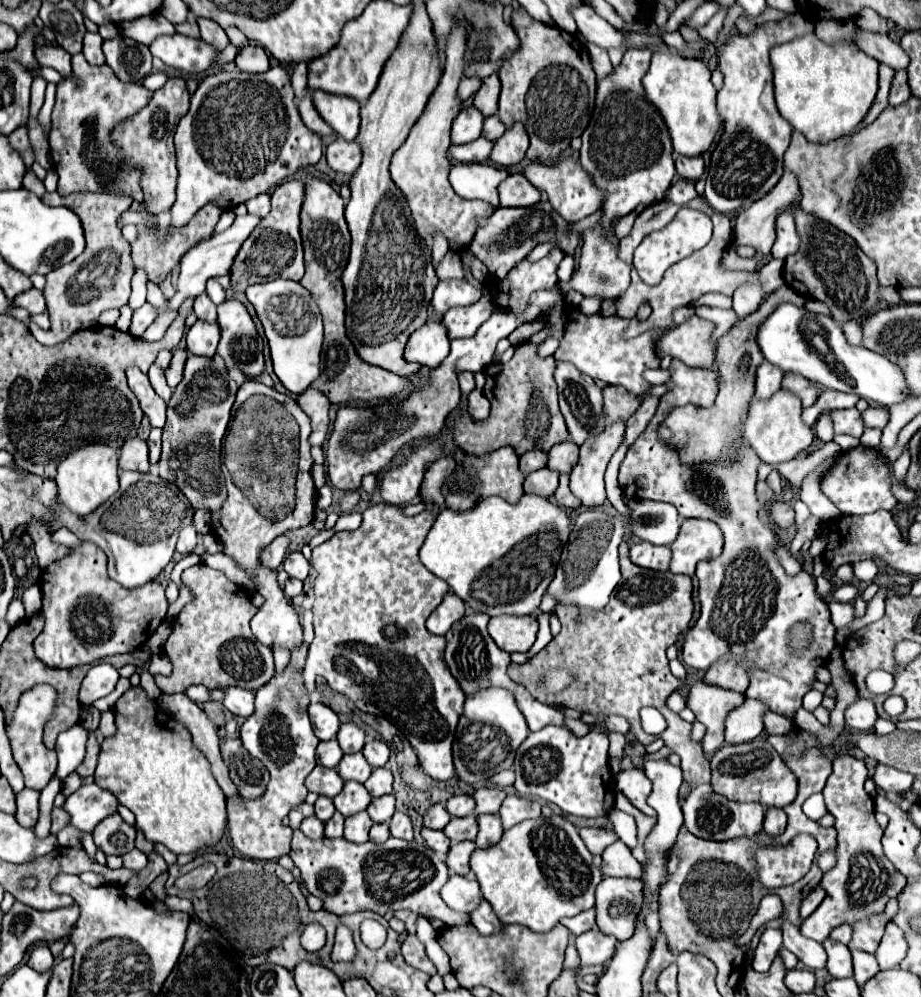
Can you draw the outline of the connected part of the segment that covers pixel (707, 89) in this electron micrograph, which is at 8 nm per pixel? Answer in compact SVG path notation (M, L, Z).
M663 49L653 53L651 67L643 77L643 85L649 101L653 101L653 105L665 117L673 139L673 151L685 157L703 155L715 141L715 135L723 123L715 105L717 89L711 83L711 71L707 65L699 59L683 59Z

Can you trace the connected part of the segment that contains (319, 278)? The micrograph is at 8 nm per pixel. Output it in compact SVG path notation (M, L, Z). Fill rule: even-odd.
M307 177L305 181L305 205L301 209L301 237L305 249L305 277L301 285L311 293L313 301L317 303L323 325L325 325L325 341L321 353L321 375L313 381L311 387L323 391L327 399L337 407L355 407L357 403L381 405L381 401L395 399L401 391L413 387L413 381L407 377L399 377L387 369L375 367L365 363L345 331L345 289L341 283L343 269L349 259L349 245L351 237L347 231L347 223L343 217L345 203L341 195L325 181Z

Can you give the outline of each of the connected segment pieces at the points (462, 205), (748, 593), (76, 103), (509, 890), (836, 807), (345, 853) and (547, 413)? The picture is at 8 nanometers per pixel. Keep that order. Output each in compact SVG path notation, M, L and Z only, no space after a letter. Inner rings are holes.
M457 25L457 29L453 31L453 37L449 37L447 41L447 51L445 51L447 63L439 79L439 85L435 87L423 117L413 125L407 141L395 151L393 161L391 161L391 179L401 189L403 197L407 199L417 235L427 243L427 247L431 247L435 233L441 233L449 241L451 249L455 251L465 247L469 241L473 241L479 217L489 217L495 211L491 205L485 205L483 201L461 199L453 191L447 179L451 163L445 157L445 149L451 145L449 141L451 121L461 109L461 103L457 101L455 91L461 81L461 49L463 47L465 47L465 25Z
M679 359L671 361L671 381L669 391L661 397L661 403L657 407L655 417L647 425L647 429L639 435L635 445L627 451L621 467L619 467L619 485L623 493L631 499L649 499L653 501L665 501L677 507L681 517L695 517L695 519L709 519L719 525L725 537L725 547L721 557L717 561L701 561L697 565L697 579L699 579L699 603L701 603L701 617L697 623L685 633L683 641L683 661L699 671L707 671L721 655L745 655L753 659L750 671L750 684L745 693L746 698L761 699L765 701L771 711L777 711L789 719L793 719L793 709L801 707L803 695L809 691L809 683L815 681L815 667L821 663L827 663L831 649L835 647L835 627L829 619L829 607L827 603L817 595L815 581L807 571L801 571L793 577L789 577L783 567L779 565L773 547L775 547L775 533L761 523L757 511L759 501L755 497L755 479L757 479L757 465L759 457L753 453L751 447L741 449L741 463L737 465L725 465L725 467L703 467L693 471L691 467L685 467L679 463L677 451L667 447L663 441L657 439L657 427L667 417L669 409L675 405L713 405L713 397L717 395L717 373L713 369L699 369L689 367ZM809 621L813 623L813 657L807 657L807 649L793 651L789 647L789 635L795 623Z
M82 53L72 56L73 77L63 79L57 85L57 99L53 107L53 125L51 125L51 159L53 169L59 175L59 195L69 195L75 191L101 191L113 189L125 193L135 201L143 201L143 191L139 187L139 171L129 169L113 143L109 141L109 129L121 123L125 117L131 117L149 103L153 95L143 85L125 83L115 77L109 65L89 65Z
M541 815L539 819L521 821L515 827L507 829L497 845L473 851L471 871L475 871L483 897L491 903L495 915L503 921L503 925L519 923L531 931L549 931L563 917L573 917L585 909L591 909L595 905L595 887L603 879L603 875L599 875L599 869L593 865L593 855L581 841L577 827L561 815Z
M839 753L833 759L833 773L829 775L827 785L823 789L827 809L835 817L837 865L821 879L821 887L827 891L827 897L801 925L801 933L819 943L823 943L829 933L843 923L853 925L873 913L881 913L887 901L899 895L899 891L905 887L905 877L883 855L883 831L879 829L873 815L873 799L863 789L865 779L865 763L847 753ZM855 857L857 861L853 863Z
M293 831L289 857L299 867L307 891L323 899L323 907L335 915L347 915L357 911L375 911L379 915L385 915L387 911L411 909L419 915L435 917L445 925L469 923L469 915L453 911L439 895L439 889L449 877L445 861L441 861L437 853L417 841L407 843L403 839L389 837L381 845L375 845L371 841L349 843L343 837L309 839L301 831ZM403 865L409 865L403 869L407 873L401 873Z
M519 343L515 347L515 355L507 363L491 363L485 367L485 387L483 395L491 401L491 413L489 417L479 423L479 421L453 421L451 423L451 433L455 443L469 455L479 457L481 453L495 451L499 447L513 447L519 455L529 451L529 449L545 449L549 451L555 443L561 443L569 437L565 421L561 417L559 405L557 405L557 385L553 381L553 369L555 369L555 359L553 357L541 357L537 355L537 343Z

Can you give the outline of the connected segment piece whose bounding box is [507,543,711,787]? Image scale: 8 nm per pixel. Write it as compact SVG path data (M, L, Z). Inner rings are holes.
M621 543L619 559L623 577L617 589L611 593L609 603L603 609L577 609L573 605L557 603L553 613L557 613L561 621L559 635L555 635L553 641L527 663L511 663L507 673L515 683L525 685L525 689L533 693L537 701L583 709L585 713L623 715L631 723L631 733L635 735L635 739L645 747L653 741L653 735L647 735L643 731L639 711L643 707L655 707L667 719L667 729L661 733L661 737L665 745L681 757L683 781L687 781L691 787L709 783L709 761L705 759L701 745L689 739L691 723L683 721L667 707L667 697L681 687L681 681L671 673L665 651L677 641L683 631L689 629L689 621L693 617L691 577L673 575L669 571L657 573L641 569L629 561L627 553L629 545ZM575 617L581 617L583 621L575 623ZM559 665L573 671L575 683L559 695L541 697L541 691L537 689L541 673L545 673L549 667Z

